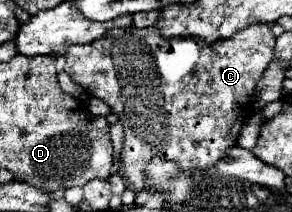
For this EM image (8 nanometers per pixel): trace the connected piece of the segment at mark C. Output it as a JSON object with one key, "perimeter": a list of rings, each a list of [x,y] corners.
{"perimeter":[[[252,24],[236,32],[234,38],[214,42],[210,46],[200,38],[162,38],[156,26],[112,28],[92,44],[70,46],[66,52],[64,72],[86,92],[104,100],[120,118],[126,134],[122,168],[138,194],[144,190],[144,166],[150,156],[176,160],[182,168],[208,168],[236,144],[246,122],[244,104],[250,104],[250,96],[254,96],[256,82],[272,58],[274,42],[276,38],[266,24]]]}

